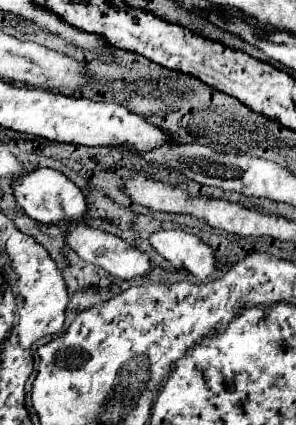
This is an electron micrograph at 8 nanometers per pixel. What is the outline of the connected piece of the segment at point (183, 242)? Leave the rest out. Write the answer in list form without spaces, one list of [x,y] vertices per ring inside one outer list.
[[[183,230],[155,232],[151,236],[151,246],[175,268],[187,270],[199,282],[205,282],[205,278],[217,274],[213,248],[193,234],[187,234]]]

